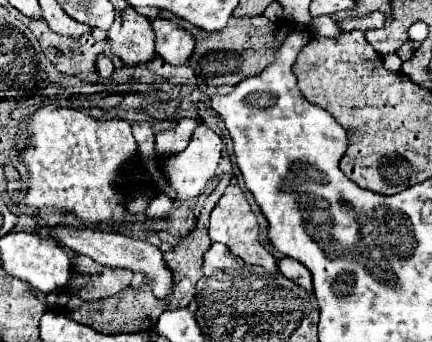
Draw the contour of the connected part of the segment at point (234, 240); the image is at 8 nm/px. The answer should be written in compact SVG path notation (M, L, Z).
M228 185L220 201L216 203L212 215L210 215L210 229L208 235L212 241L224 243L236 257L240 257L248 265L260 265L266 271L276 271L276 259L272 253L268 253L260 241L258 241L258 221L256 215L250 209L250 203L246 201L242 189L238 185Z

